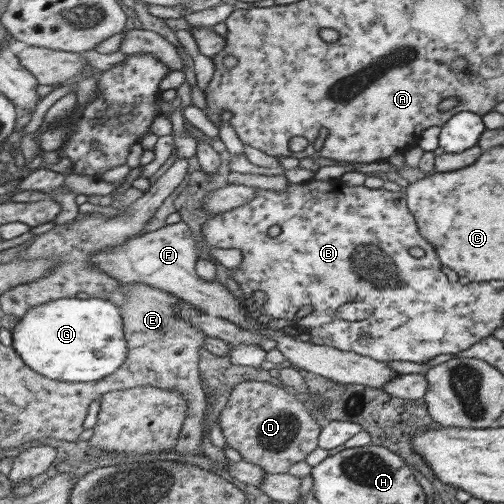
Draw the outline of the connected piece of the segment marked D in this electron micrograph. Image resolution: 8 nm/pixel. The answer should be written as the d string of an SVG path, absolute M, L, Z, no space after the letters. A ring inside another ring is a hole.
M247 380L234 389L222 414L220 427L229 447L238 451L242 459L257 465L267 474L287 474L291 466L303 461L303 458L318 446L317 418L283 388L272 382Z

